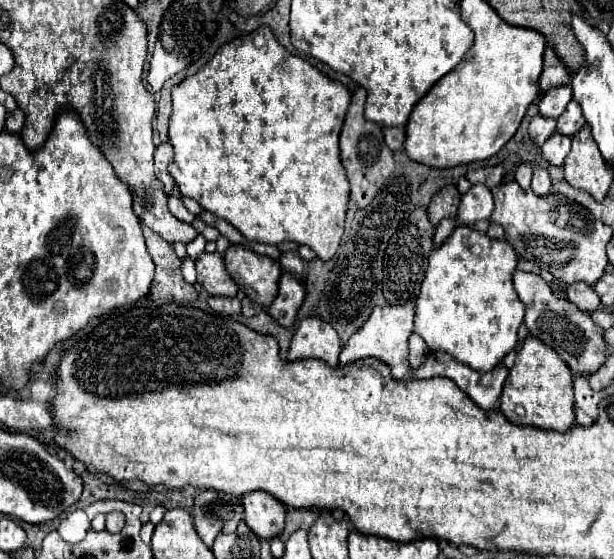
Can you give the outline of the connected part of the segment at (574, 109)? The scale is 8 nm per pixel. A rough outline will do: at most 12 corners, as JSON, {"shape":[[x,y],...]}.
{"shape":[[577,101],[557,119],[557,133],[575,135],[585,125]]}

